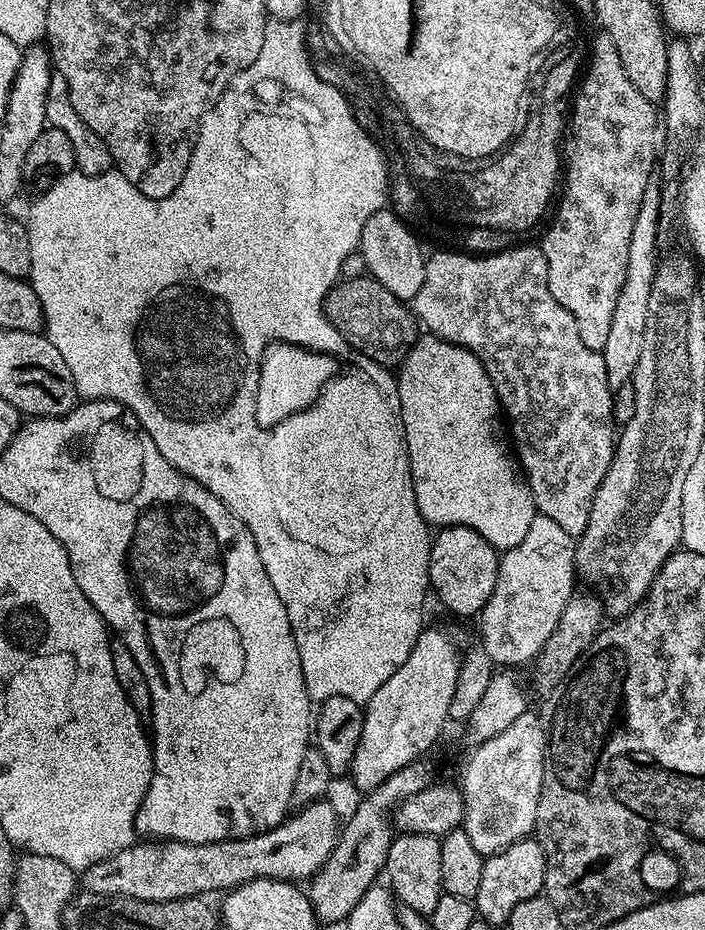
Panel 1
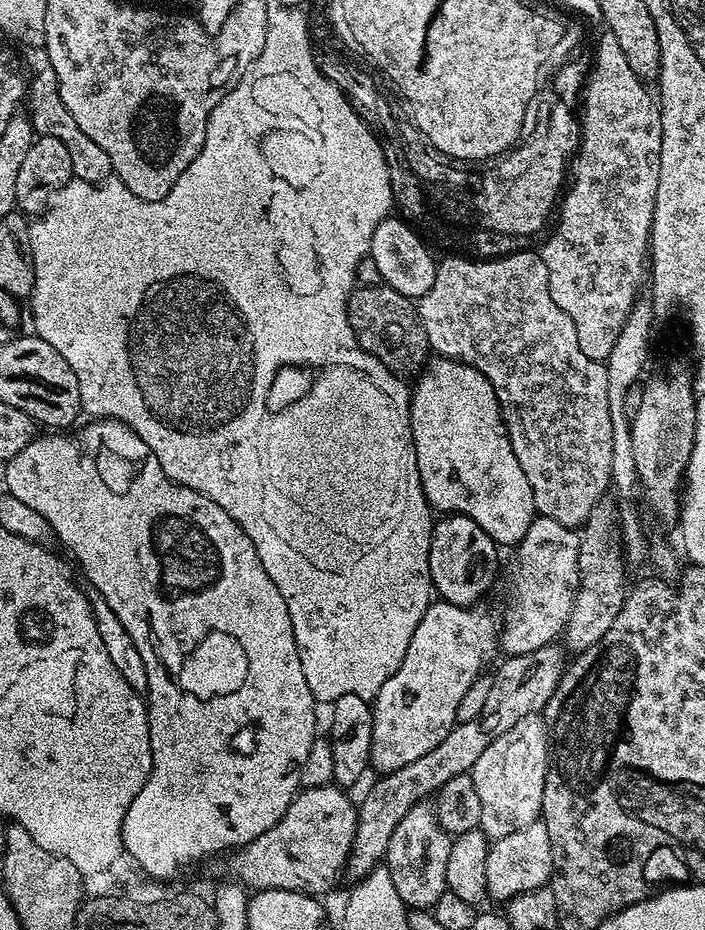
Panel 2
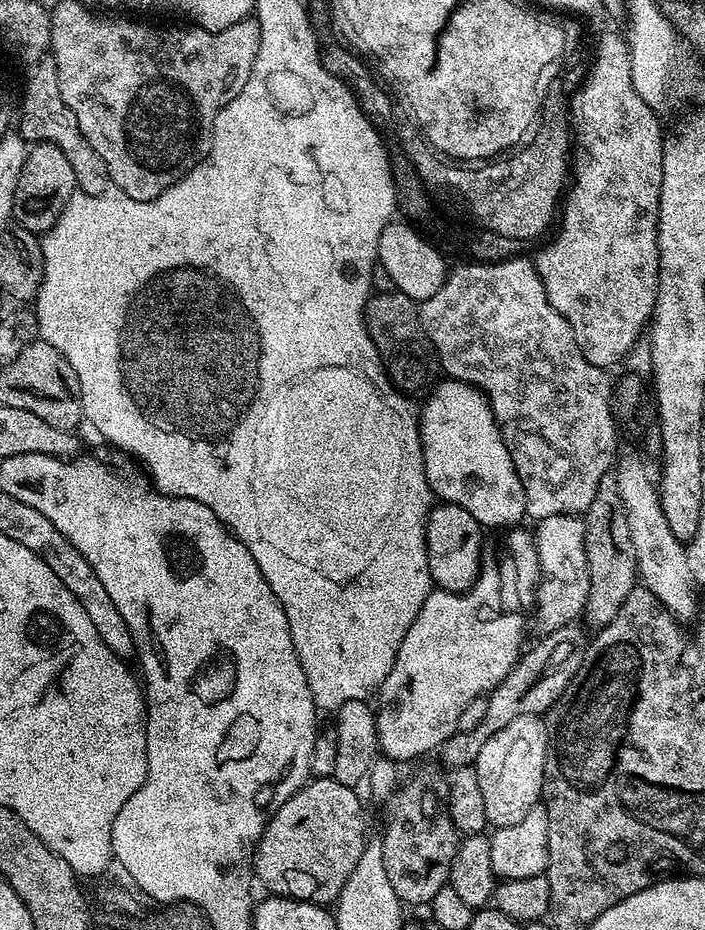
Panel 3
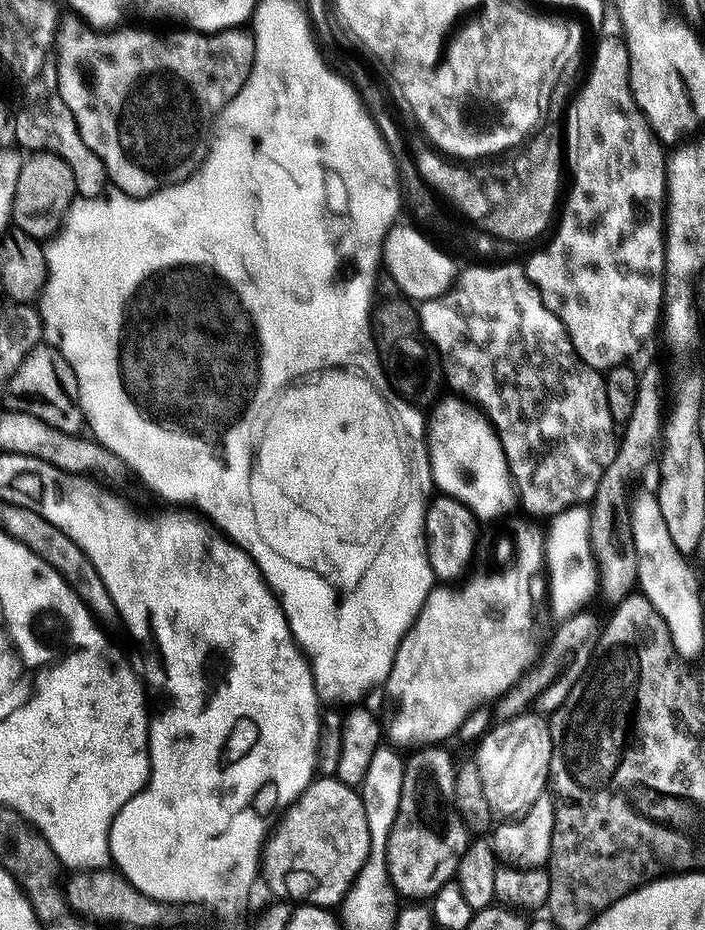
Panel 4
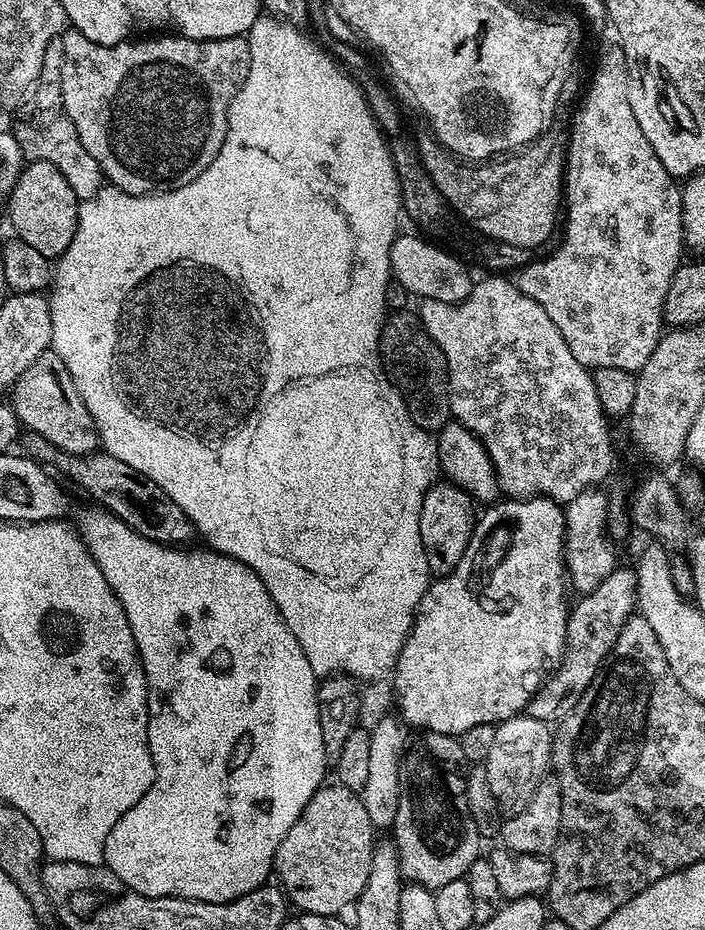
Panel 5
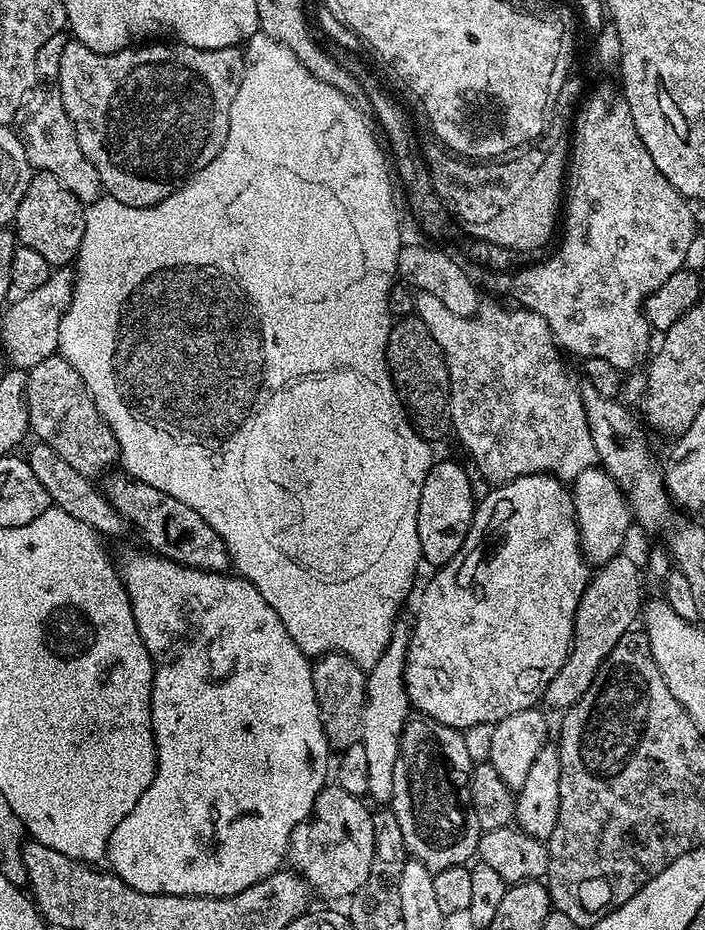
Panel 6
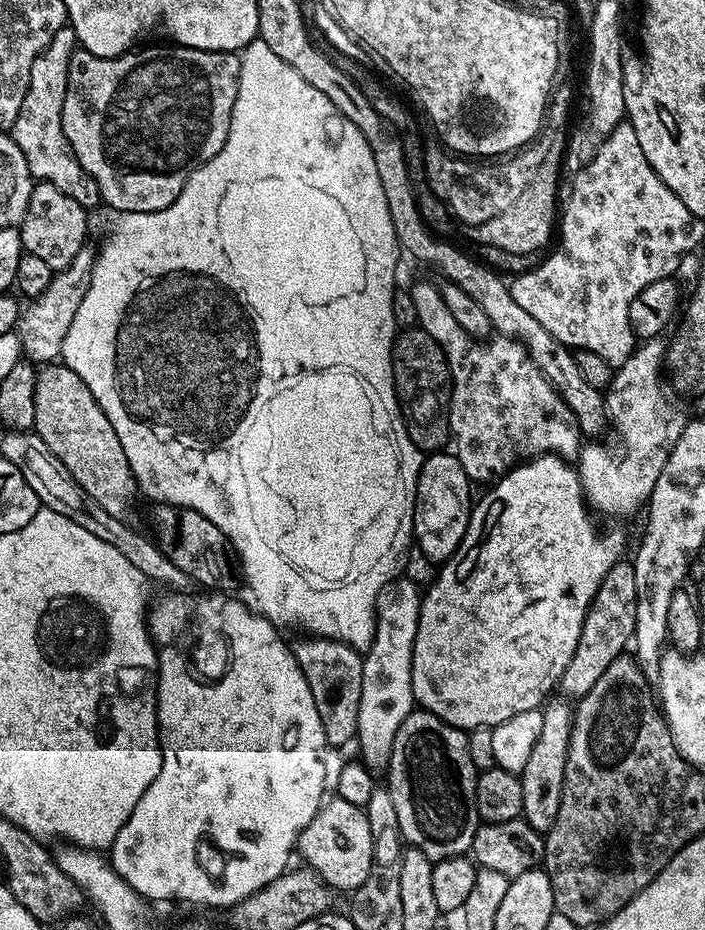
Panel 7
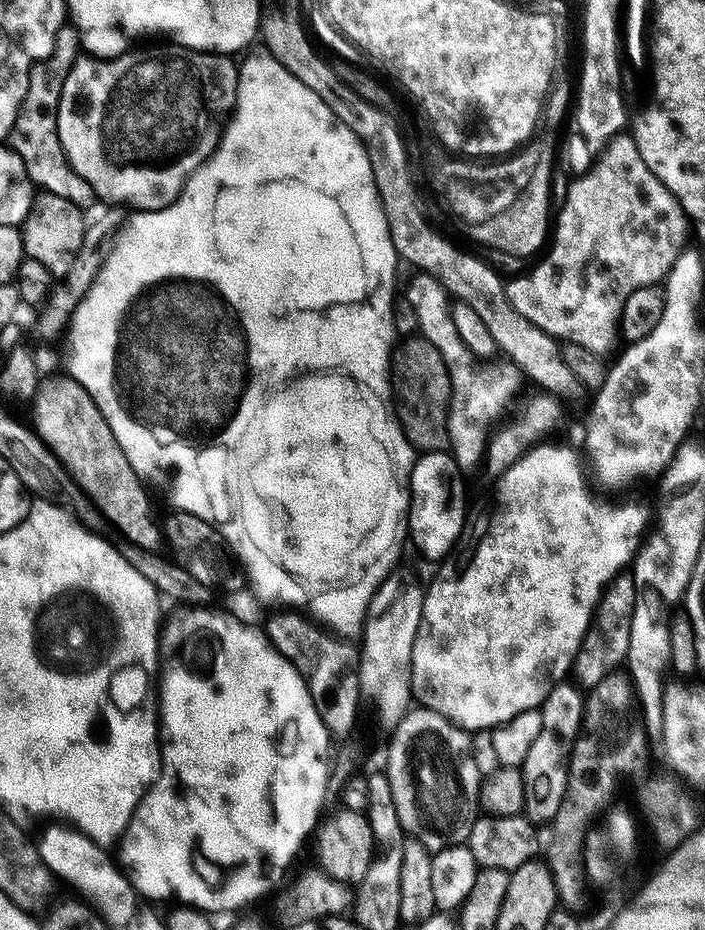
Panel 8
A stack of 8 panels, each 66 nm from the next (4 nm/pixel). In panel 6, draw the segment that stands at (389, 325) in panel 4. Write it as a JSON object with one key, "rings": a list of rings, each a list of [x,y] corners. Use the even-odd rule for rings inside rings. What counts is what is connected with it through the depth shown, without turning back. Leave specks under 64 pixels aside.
{"rings":[[[414,314],[397,319],[388,335],[385,354],[395,399],[404,409],[413,430],[429,442],[437,442],[449,435],[452,432],[450,374],[442,346],[438,346],[438,342],[434,342],[434,334],[426,330],[426,322]]]}

